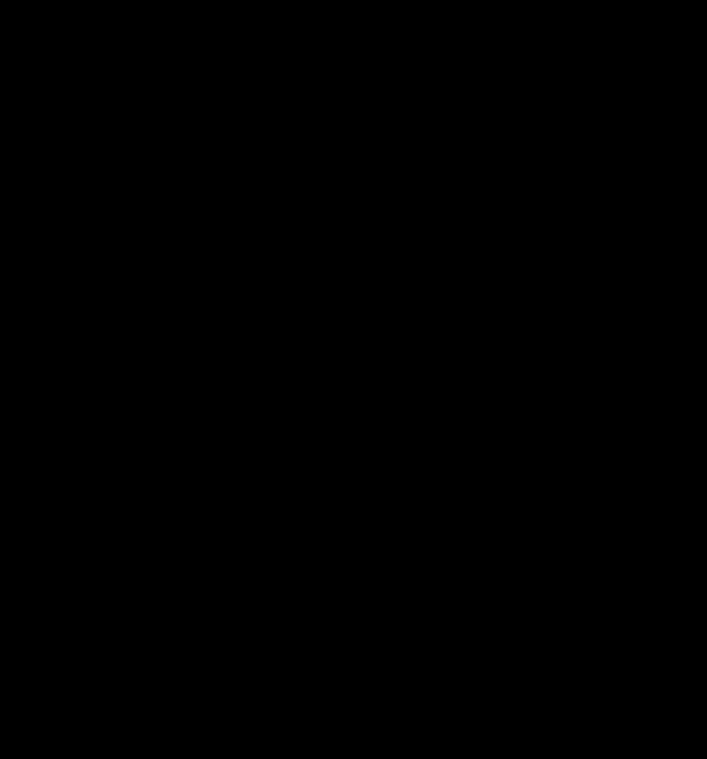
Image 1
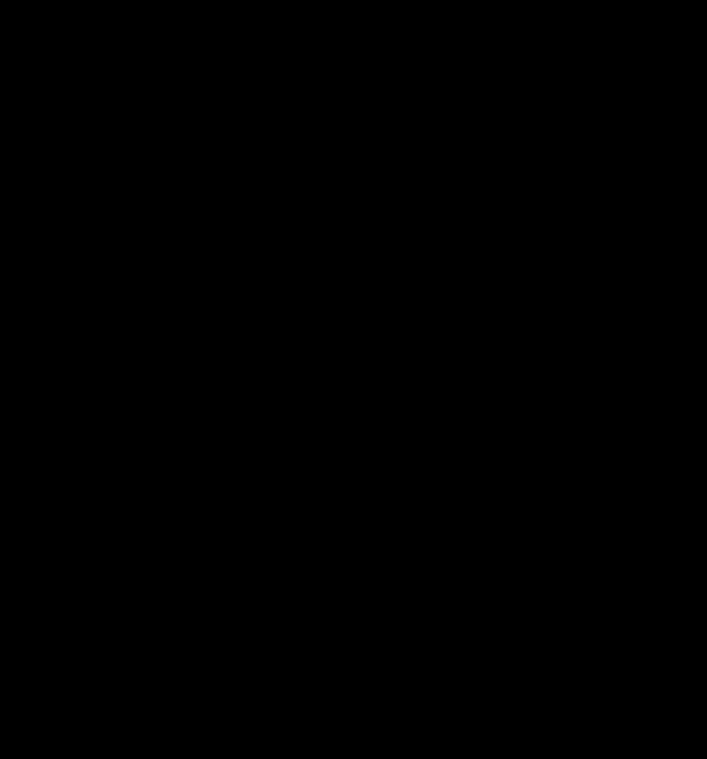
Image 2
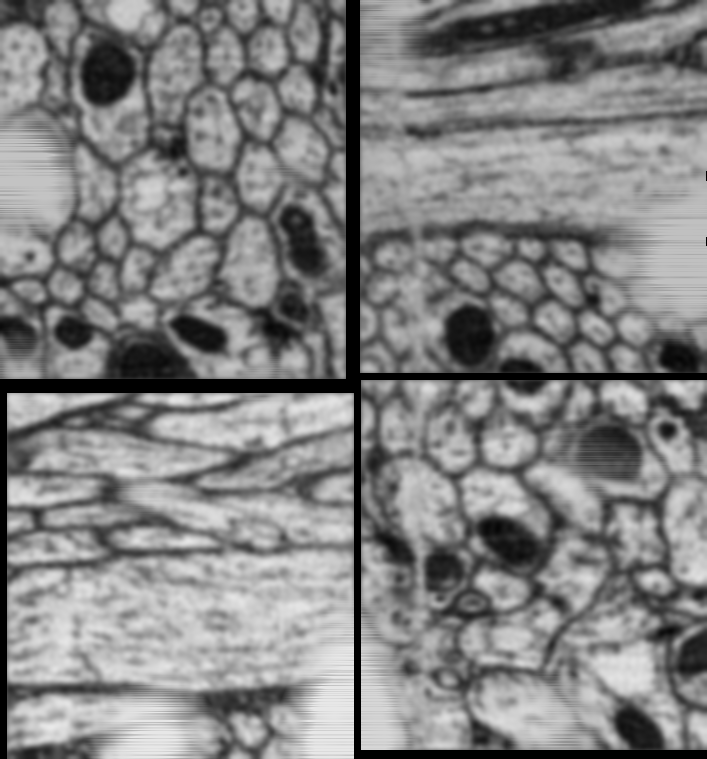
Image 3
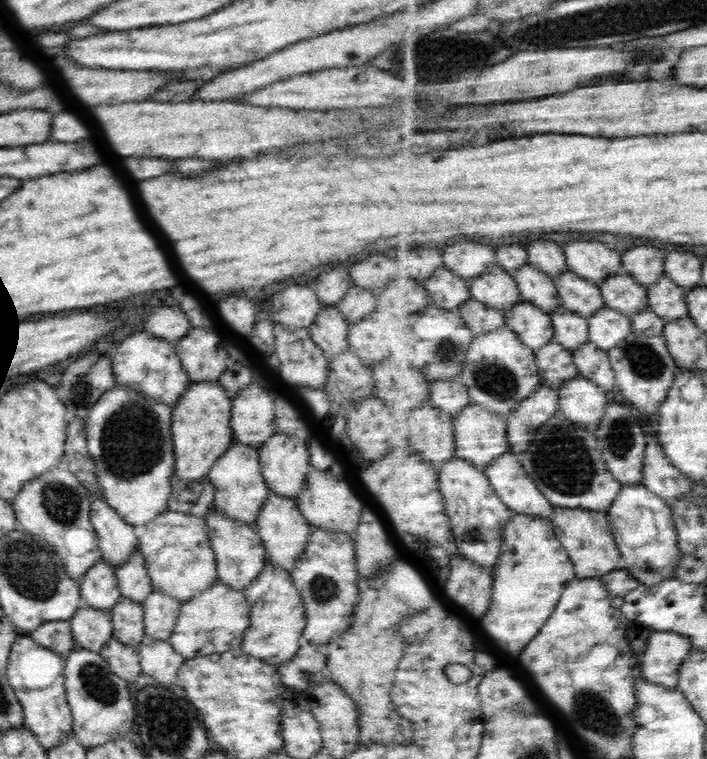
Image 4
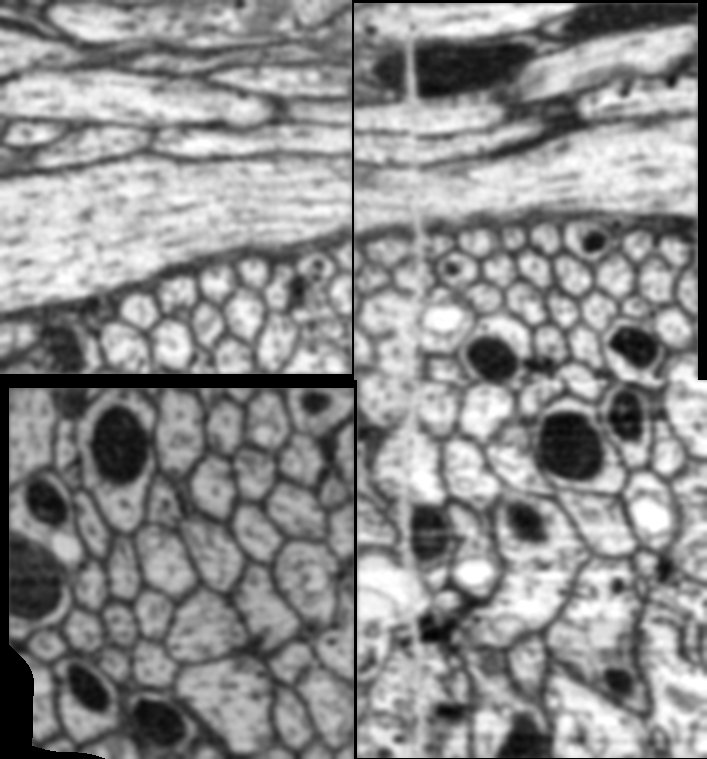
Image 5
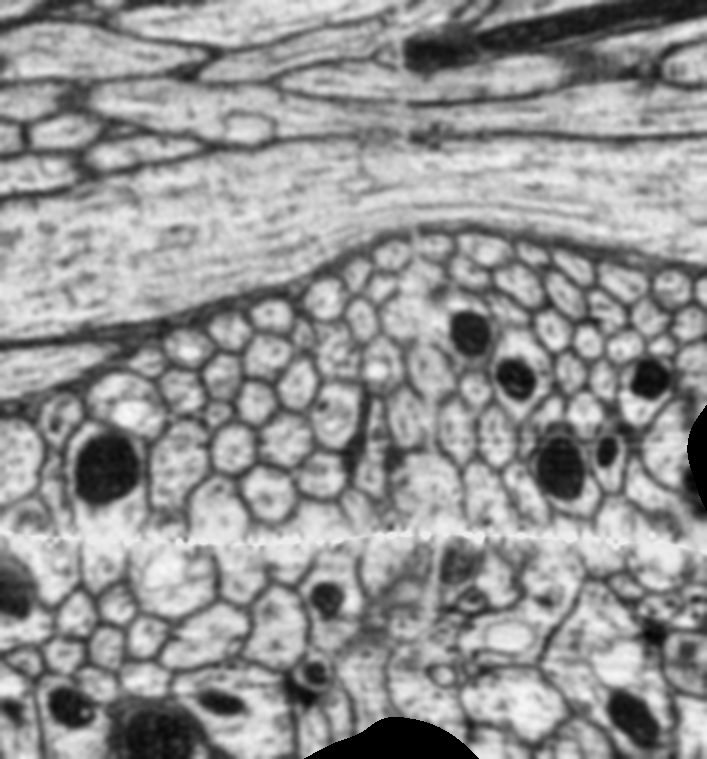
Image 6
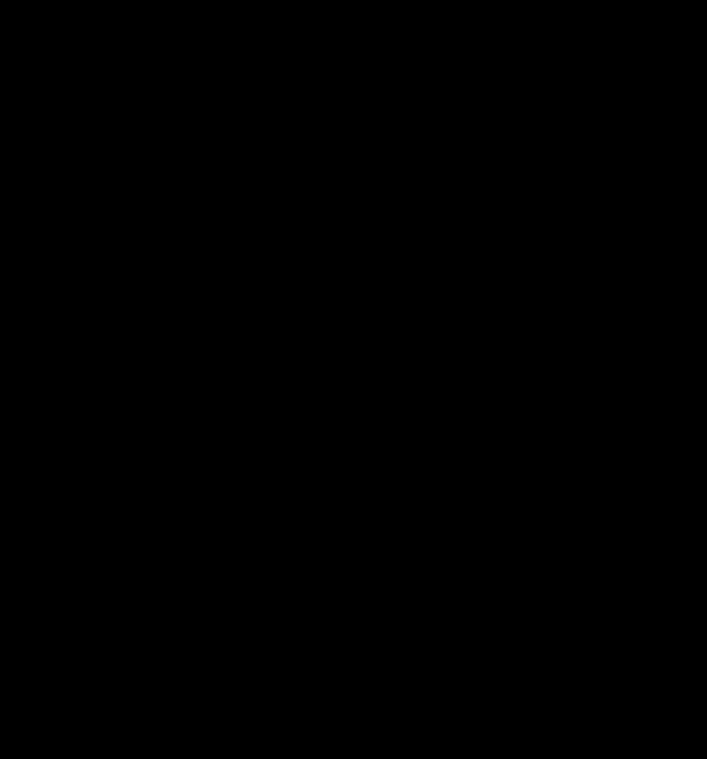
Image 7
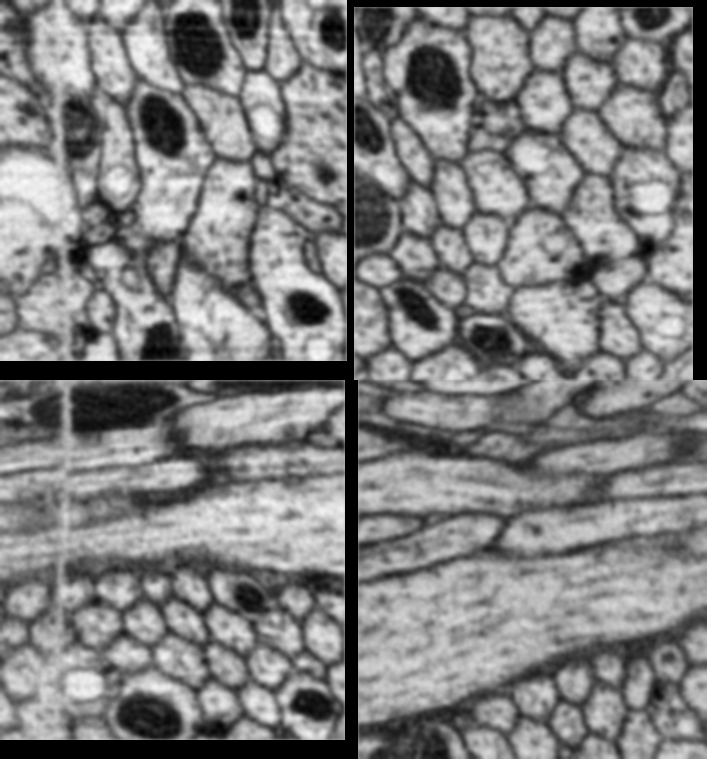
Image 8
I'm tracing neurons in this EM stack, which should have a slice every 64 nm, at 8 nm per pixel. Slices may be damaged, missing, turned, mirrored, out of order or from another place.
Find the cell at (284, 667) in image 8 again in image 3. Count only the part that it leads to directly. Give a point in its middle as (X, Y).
(638, 329)

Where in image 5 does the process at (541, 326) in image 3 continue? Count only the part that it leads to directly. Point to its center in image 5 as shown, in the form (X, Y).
(523, 297)

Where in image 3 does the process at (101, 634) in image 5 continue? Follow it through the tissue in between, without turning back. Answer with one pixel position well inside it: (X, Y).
(65, 286)

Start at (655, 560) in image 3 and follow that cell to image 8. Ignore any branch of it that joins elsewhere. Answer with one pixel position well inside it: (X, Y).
(225, 119)

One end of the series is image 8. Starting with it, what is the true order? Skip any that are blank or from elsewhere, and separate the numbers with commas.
8, 5, 4, 6, 3

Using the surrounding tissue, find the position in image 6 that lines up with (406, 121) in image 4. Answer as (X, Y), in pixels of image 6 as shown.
(402, 116)

